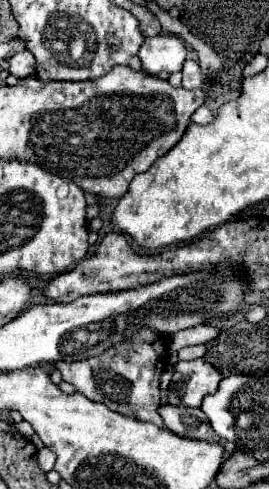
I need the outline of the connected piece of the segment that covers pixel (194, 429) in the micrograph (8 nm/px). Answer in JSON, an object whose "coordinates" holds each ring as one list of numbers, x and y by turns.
{"coordinates":[[162,405,160,407,160,417,164,421,164,425,180,435,180,437,188,437,188,439,202,439,202,441,214,441,214,443,222,443,228,453,234,451,234,445,224,441,222,437,218,437,208,421,208,417,202,413,202,409,192,409,192,407,182,407,182,405]]}

